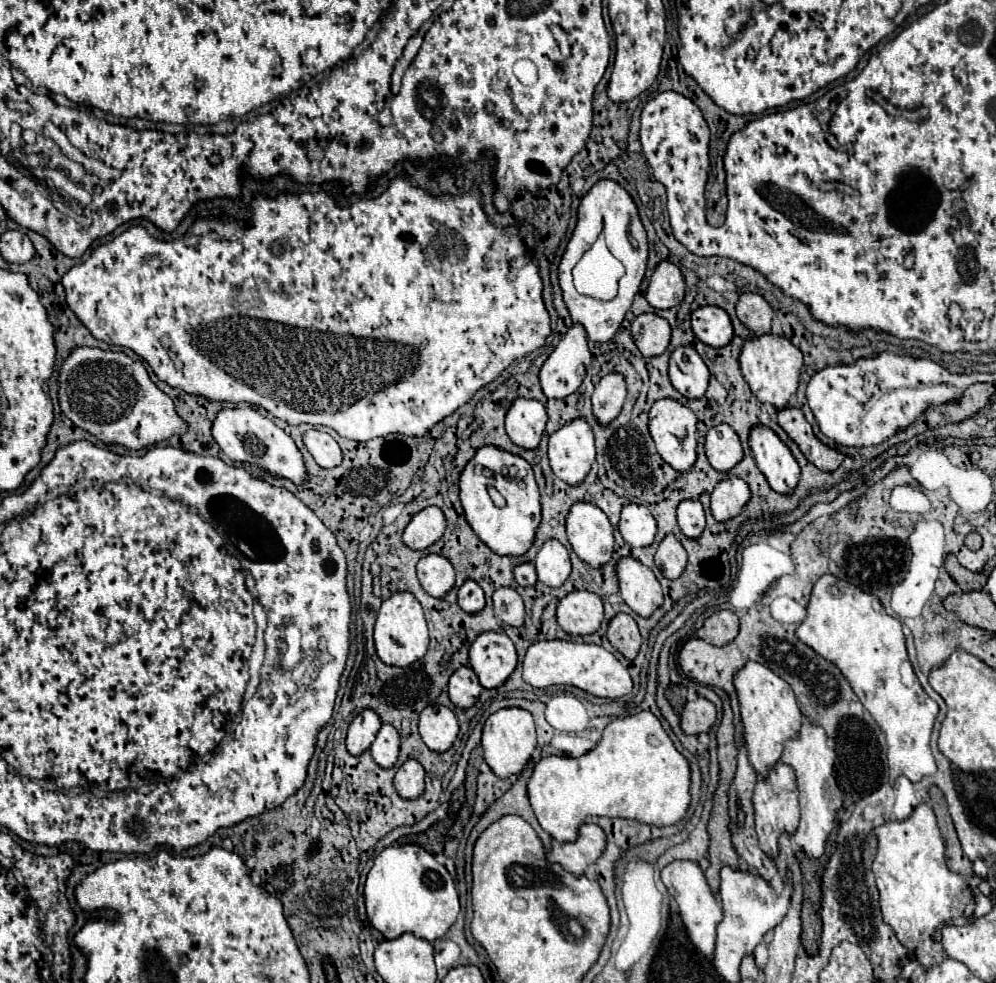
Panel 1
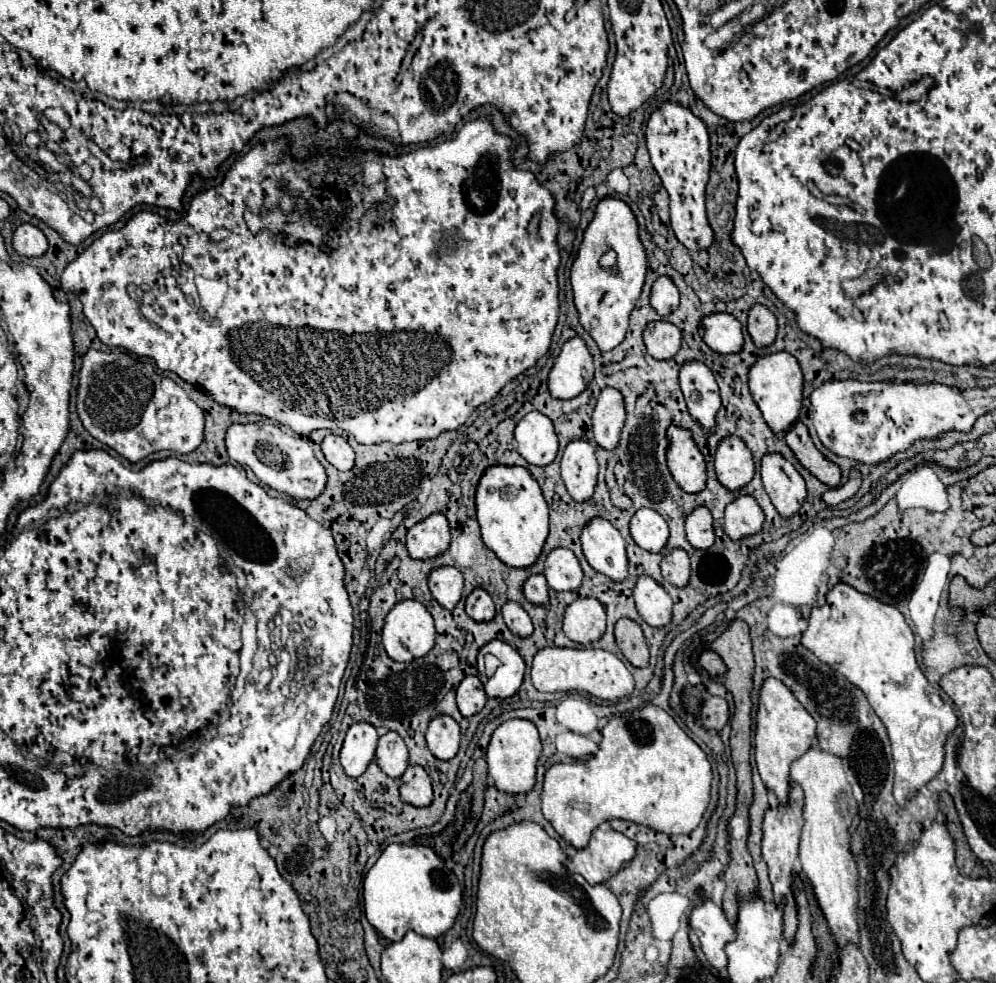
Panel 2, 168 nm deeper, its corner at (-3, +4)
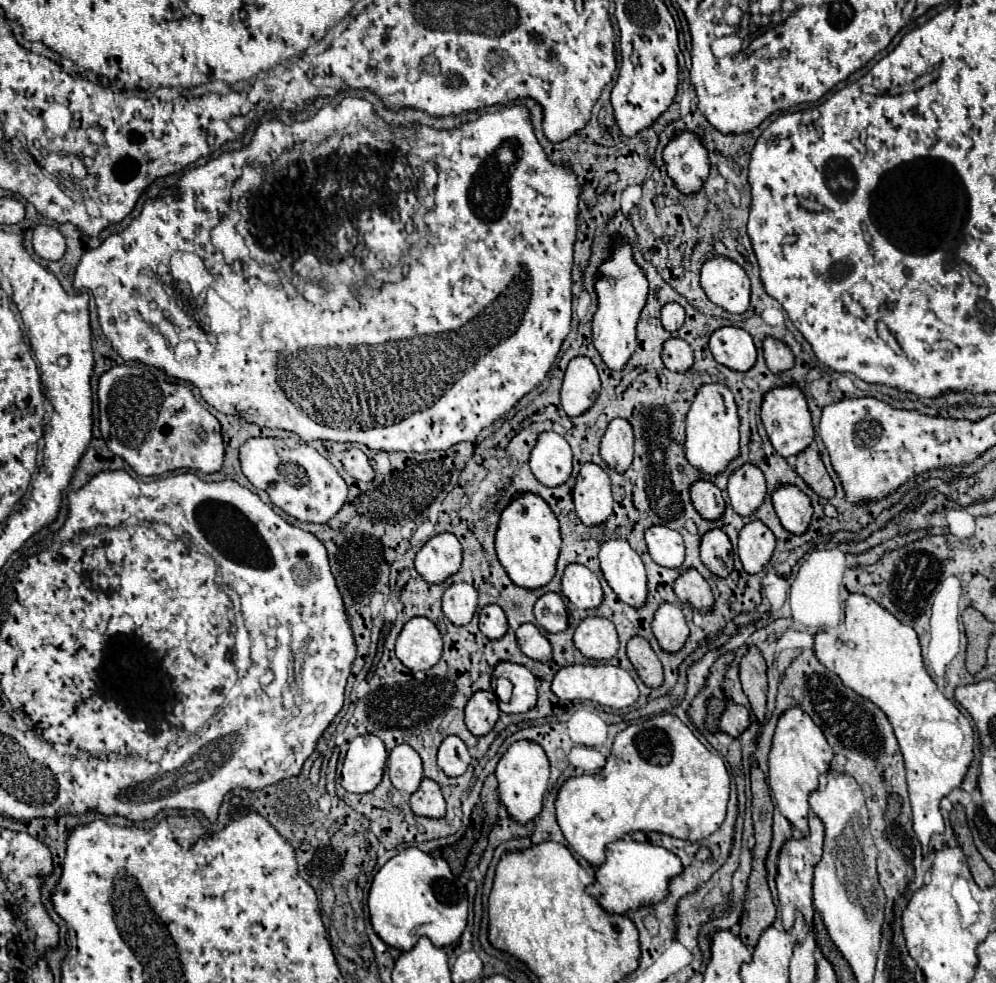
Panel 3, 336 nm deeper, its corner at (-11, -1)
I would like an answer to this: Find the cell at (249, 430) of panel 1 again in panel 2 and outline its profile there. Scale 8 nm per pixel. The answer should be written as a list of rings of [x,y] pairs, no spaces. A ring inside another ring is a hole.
[[[232,423],[226,431],[226,449],[230,459],[242,467],[250,467],[260,483],[294,499],[314,499],[326,485],[326,471],[314,457],[312,447],[300,435],[294,437],[272,423]]]

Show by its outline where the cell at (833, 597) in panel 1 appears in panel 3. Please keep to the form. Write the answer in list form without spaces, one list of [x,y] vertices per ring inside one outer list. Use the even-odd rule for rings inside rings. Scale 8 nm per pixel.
[[[850,594],[846,600],[846,620],[844,628],[830,630],[830,632],[818,632],[814,640],[814,654],[818,660],[834,672],[844,686],[860,694],[862,698],[868,698],[874,702],[890,720],[894,734],[898,738],[904,764],[906,764],[906,780],[908,780],[908,792],[910,792],[910,804],[914,812],[914,832],[922,844],[922,852],[928,852],[928,844],[932,834],[944,832],[944,818],[940,814],[940,800],[948,796],[954,788],[958,788],[966,772],[974,760],[974,732],[966,716],[950,702],[934,684],[930,674],[924,668],[922,654],[920,654],[920,642],[914,632],[914,628],[902,624],[898,618],[894,618],[888,610],[878,606],[872,598],[862,594]]]

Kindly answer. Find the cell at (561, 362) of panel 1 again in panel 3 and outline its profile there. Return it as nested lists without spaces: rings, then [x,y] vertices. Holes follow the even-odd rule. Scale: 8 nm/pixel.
[[[584,356],[570,360],[560,392],[564,412],[568,416],[580,416],[594,406],[598,396],[600,396],[600,378],[592,360]]]

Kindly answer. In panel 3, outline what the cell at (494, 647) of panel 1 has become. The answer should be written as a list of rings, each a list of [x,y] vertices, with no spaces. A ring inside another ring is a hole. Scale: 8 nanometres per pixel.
[[[500,662],[494,670],[494,678],[506,678],[512,682],[512,700],[508,704],[500,702],[500,710],[504,714],[520,714],[536,706],[536,678],[528,668],[512,662]]]

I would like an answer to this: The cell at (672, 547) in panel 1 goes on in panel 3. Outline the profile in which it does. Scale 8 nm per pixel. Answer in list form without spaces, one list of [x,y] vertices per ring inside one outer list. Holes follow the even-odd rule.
[[[694,568],[680,574],[680,578],[674,582],[674,592],[682,606],[694,610],[694,612],[708,612],[714,606],[714,596],[710,590],[710,584],[702,578],[702,574]]]

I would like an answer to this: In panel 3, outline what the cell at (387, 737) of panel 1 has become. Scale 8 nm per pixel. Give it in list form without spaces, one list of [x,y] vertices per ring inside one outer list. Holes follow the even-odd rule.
[[[400,744],[390,752],[388,772],[394,788],[414,794],[420,788],[420,780],[424,778],[422,758],[412,746]]]

